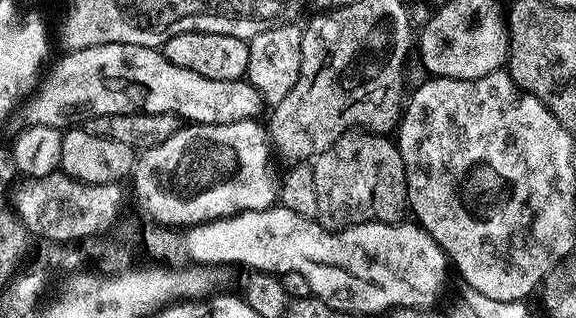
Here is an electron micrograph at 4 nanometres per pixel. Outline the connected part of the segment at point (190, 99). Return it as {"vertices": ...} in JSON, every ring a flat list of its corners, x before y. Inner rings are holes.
{"vertices":[[102,44,63,56,52,75,27,95,23,103,24,126,68,128,85,120,119,114,175,114,185,123,202,126,261,117,261,96,247,80,231,82,198,76,198,72,178,68,151,46]]}

